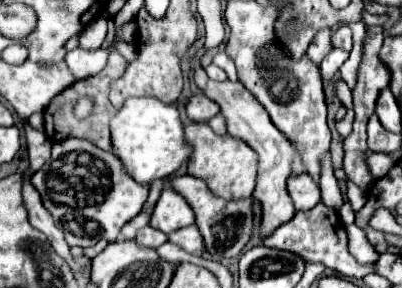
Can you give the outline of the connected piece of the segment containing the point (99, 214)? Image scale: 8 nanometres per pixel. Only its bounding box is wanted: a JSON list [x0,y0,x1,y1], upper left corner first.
[31,139,149,247]

